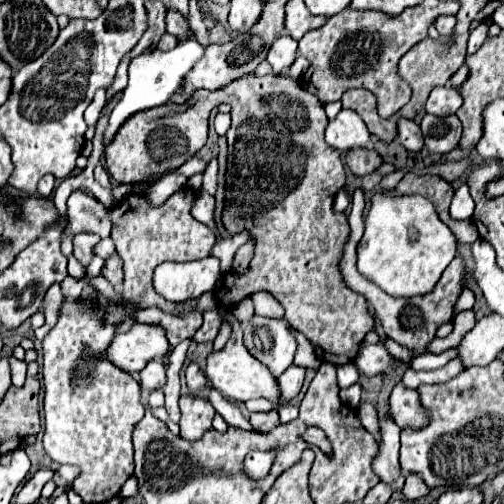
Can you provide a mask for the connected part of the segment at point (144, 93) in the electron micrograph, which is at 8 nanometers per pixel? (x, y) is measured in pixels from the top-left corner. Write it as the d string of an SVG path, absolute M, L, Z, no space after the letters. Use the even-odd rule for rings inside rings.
M191 38L191 40L179 42L173 50L167 50L167 52L149 50L133 58L129 64L129 84L109 114L109 124L103 132L103 146L107 146L115 138L117 130L127 122L127 118L131 118L133 114L141 110L149 110L149 108L165 104L165 100L169 100L169 96L177 90L177 84L181 84L181 76L185 76L185 72L193 68L193 62L197 62L197 56L201 56L201 48L203 46Z

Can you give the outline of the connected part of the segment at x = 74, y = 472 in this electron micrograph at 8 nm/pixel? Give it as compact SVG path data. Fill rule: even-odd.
M62 465L55 474L57 474L57 479L60 480L60 482L63 482L65 487L69 487L79 475L79 469L71 465Z

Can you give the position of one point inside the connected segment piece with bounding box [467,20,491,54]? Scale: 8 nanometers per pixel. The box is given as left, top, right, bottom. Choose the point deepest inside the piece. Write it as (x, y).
(477, 36)

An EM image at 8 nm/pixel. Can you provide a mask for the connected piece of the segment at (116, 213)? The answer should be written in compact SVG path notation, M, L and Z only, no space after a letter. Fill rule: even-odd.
M181 190L181 192L173 194L159 208L151 208L147 204L147 200L139 194L129 194L113 210L109 210L109 216L113 220L117 254L121 256L123 270L125 270L123 298L133 300L141 308L159 306L159 308L165 308L167 312L181 312L181 304L169 304L167 300L161 300L161 296L157 296L157 292L153 292L149 280L151 280L157 264L163 264L167 260L189 262L189 260L201 260L201 258L209 256L217 238L209 226L197 222L191 216L191 212L189 212L191 204L193 204L191 190Z

